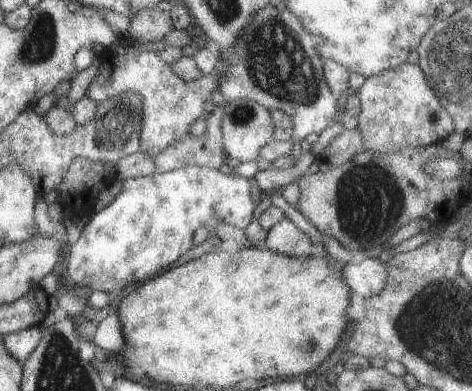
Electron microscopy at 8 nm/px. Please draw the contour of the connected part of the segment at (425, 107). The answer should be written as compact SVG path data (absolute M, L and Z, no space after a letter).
M405 62L365 77L355 94L360 103L357 130L362 136L363 150L387 154L414 145L421 148L441 143L453 132L449 114L428 87L419 65Z

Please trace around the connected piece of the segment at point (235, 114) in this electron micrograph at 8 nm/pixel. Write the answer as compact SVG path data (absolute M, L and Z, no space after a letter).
M234 98L223 102L223 115L220 120L221 144L224 154L237 162L256 161L259 148L263 148L274 130L269 111L257 102L246 98Z

